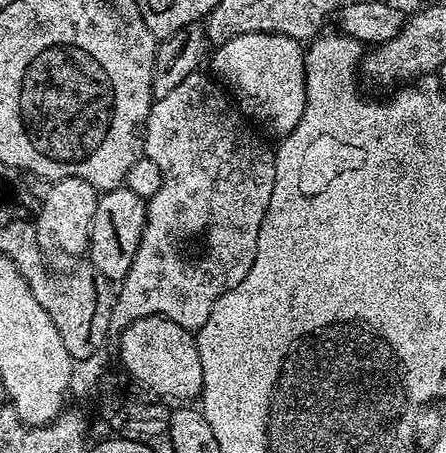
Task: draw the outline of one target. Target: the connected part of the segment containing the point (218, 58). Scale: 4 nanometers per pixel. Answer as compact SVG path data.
M244 34L227 40L212 52L212 73L246 119L258 127L261 125L269 134L284 136L291 133L299 124L305 107L305 50L302 43L282 34Z

